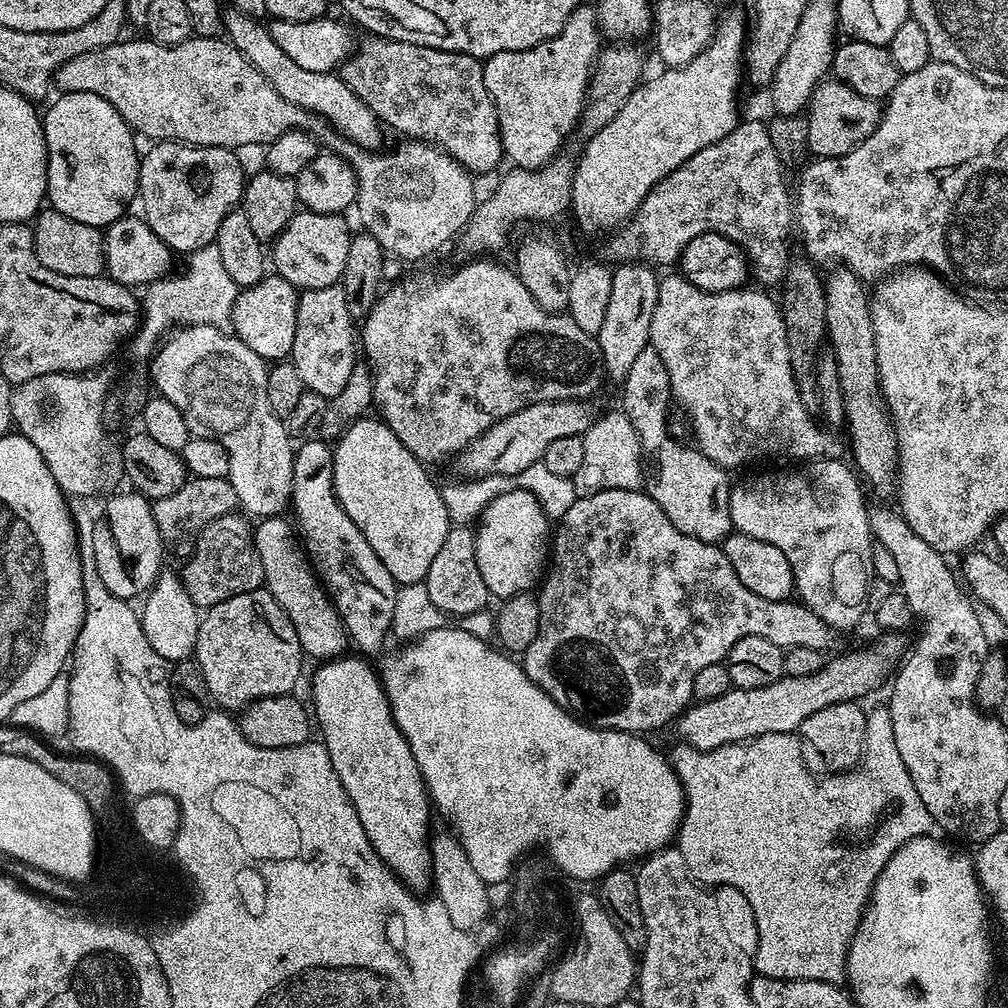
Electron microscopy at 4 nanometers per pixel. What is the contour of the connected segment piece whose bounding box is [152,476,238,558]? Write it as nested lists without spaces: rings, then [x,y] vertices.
[[[198,478],[185,480],[182,490],[152,504],[154,522],[158,522],[158,534],[164,539],[164,547],[179,558],[191,557],[196,539],[207,524],[218,518],[235,513],[238,505],[234,486],[227,478]]]

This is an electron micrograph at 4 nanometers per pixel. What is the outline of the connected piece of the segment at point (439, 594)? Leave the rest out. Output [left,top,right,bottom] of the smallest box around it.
[426,527,490,617]

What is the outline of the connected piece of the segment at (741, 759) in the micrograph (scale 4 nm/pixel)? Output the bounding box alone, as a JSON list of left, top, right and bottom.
[670,718,934,985]

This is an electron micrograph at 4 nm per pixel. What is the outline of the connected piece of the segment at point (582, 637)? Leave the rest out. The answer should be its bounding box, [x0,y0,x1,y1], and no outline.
[522,489,830,734]

